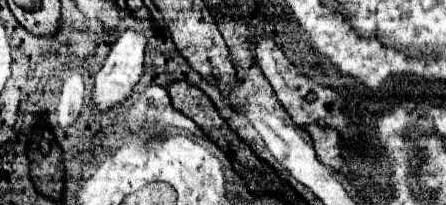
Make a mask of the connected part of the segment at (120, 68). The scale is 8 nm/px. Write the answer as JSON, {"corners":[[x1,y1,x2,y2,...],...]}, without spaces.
{"corners":[[125,29,119,39,113,43,109,57,105,59,105,65,95,77,95,87,93,87,93,101,99,111,111,109,115,103,125,101,131,95,133,85,139,81,143,73,143,55,147,47,147,37,141,31,135,29]]}

